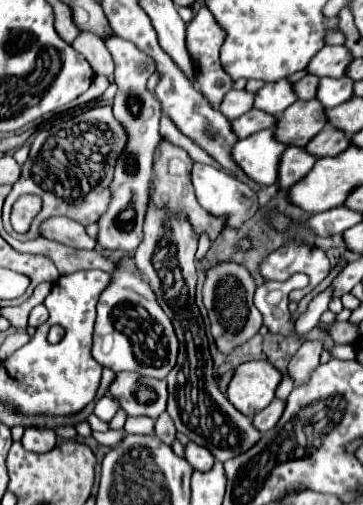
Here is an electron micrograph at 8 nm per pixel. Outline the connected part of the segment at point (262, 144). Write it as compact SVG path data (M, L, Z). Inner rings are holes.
M261 130L237 140L231 158L259 186L269 186L277 182L277 166L283 150L285 144L275 144L275 140L271 140L271 130Z

